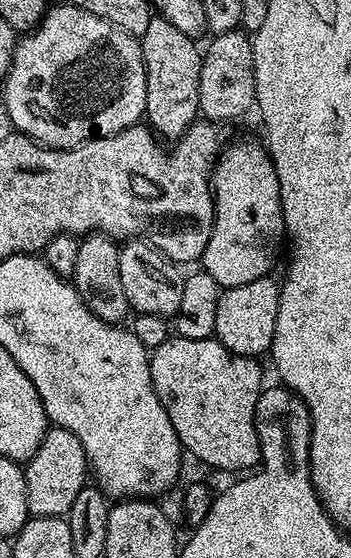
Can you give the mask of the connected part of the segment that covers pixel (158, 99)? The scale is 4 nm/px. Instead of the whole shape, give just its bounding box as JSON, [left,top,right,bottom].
[139,17,202,141]

